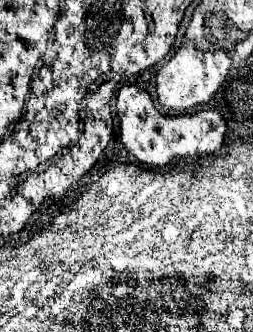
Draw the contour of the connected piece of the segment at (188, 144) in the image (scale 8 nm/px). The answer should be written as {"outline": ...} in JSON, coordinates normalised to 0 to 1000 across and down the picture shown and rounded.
{"outline":[[[542,256],[470,268],[462,352],[470,352],[478,425],[494,449],[518,467],[534,467],[557,491],[597,503],[644,503],[684,479],[850,461],[881,437],[881,413],[897,401],[897,370],[881,346],[858,340],[850,328],[794,328],[794,334],[723,340],[723,346],[636,346],[613,328],[589,280],[573,280]]]}

